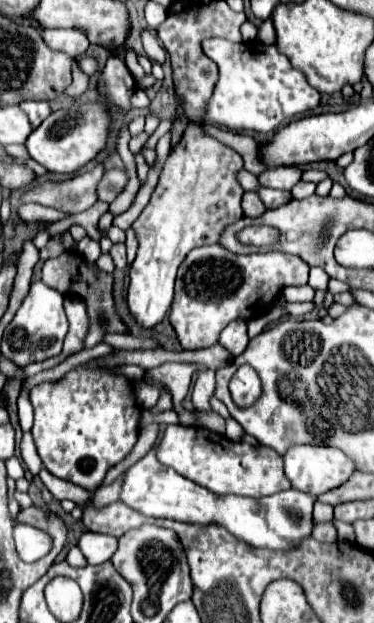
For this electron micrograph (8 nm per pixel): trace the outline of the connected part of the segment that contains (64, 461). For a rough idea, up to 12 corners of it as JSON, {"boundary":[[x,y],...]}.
{"boundary":[[75,367],[31,389],[43,467],[101,485],[133,449],[125,377]]}

